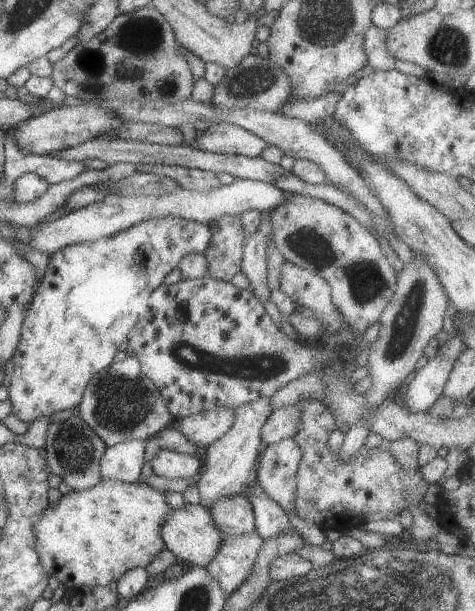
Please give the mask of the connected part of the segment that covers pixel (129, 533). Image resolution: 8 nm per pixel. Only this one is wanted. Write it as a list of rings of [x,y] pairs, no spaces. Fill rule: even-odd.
[[[101,478],[99,483],[86,490],[72,490],[67,494],[63,494],[59,502],[55,505],[48,505],[44,512],[40,513],[39,519],[34,523],[36,550],[43,567],[49,572],[49,575],[57,577],[61,584],[66,588],[78,587],[93,587],[104,586],[110,584],[112,581],[117,581],[125,571],[133,569],[134,567],[146,567],[149,562],[159,553],[166,549],[163,538],[160,534],[161,526],[164,524],[166,517],[171,513],[172,507],[167,503],[164,493],[153,489],[147,483],[137,482],[122,482],[119,480]]]

